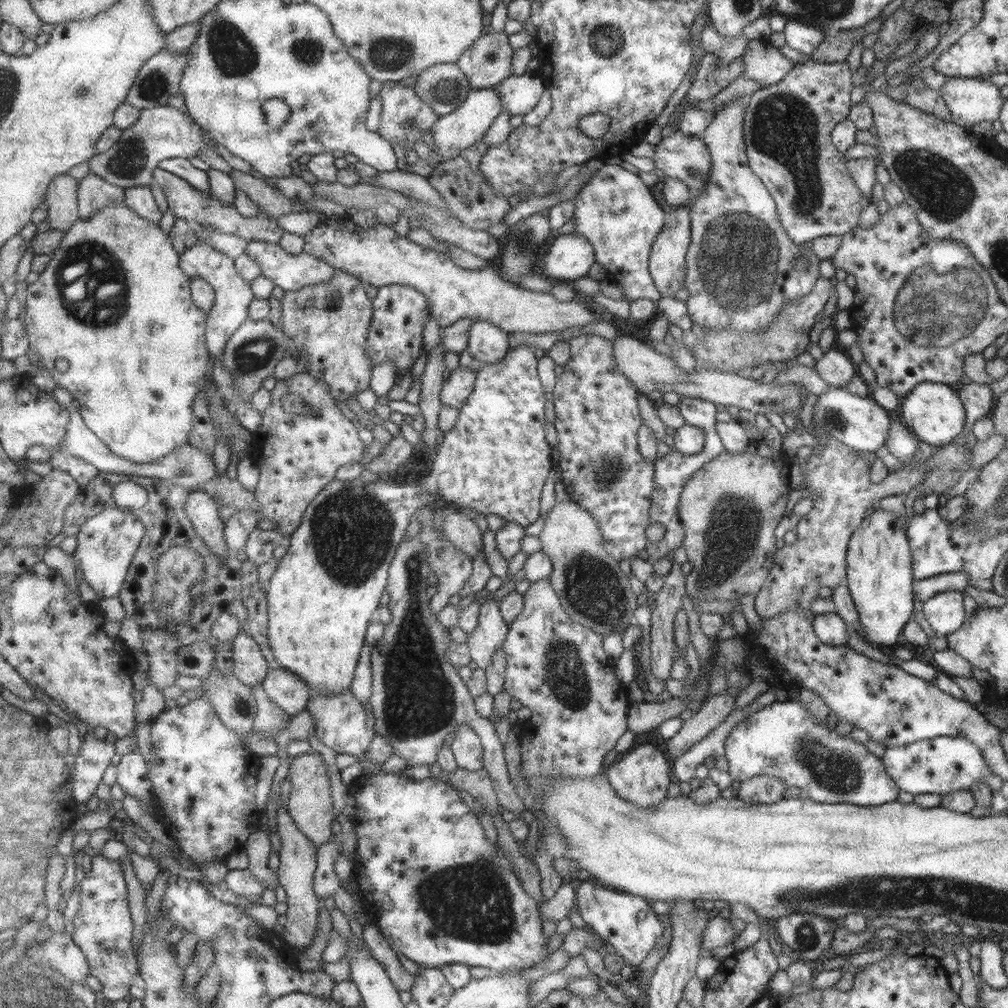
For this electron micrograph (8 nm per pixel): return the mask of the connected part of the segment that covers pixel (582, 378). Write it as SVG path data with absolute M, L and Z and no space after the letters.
M580 333L569 342L572 358L559 376L553 395L562 478L572 498L596 519L609 556L617 561L632 559L647 543L644 532L649 524L649 496L654 478L654 462L646 462L637 444L637 431L641 426L635 398L637 392L631 386L632 382L616 370L609 340Z

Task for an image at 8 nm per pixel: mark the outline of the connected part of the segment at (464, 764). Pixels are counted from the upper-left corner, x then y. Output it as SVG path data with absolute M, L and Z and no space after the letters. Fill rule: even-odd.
M463 724L458 729L456 729L456 736L451 742L454 753L456 754L456 759L459 765L460 771L462 770L481 770L485 768L485 752L484 746L482 744L481 737L479 733L475 732L473 727Z

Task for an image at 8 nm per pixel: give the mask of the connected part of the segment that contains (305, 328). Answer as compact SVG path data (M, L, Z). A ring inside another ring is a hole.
M335 269L335 275L329 281L309 285L299 291L284 291L281 300L282 316L278 328L289 338L289 356L297 360L308 374L323 380L341 406L347 405L348 396L370 389L375 368L364 348L375 314L374 300L369 298L366 287L365 282L353 273Z

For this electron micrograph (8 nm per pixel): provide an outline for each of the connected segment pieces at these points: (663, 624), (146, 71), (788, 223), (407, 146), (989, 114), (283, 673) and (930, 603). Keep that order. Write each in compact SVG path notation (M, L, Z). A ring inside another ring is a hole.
M675 561L672 562L672 566L669 572L665 575L665 580L662 587L653 593L654 606L653 610L650 611L650 622L649 622L649 650L650 650L650 674L651 679L663 682L669 677L669 670L674 656L674 626L675 613L681 608L683 594L686 593L685 588L685 574L681 572L679 568L680 564Z
M165 46L143 64L127 101L140 109L167 106L176 94L181 93L187 63L186 52L173 54Z
M813 60L799 62L777 84L759 88L750 96L742 117L743 140L751 172L765 185L776 203L781 226L787 236L802 246L818 236L837 235L857 227L862 208L870 202L853 184L847 172L847 158L831 144L831 130L848 117L849 92L853 87L852 72L845 61L819 63Z
M401 81L384 83L379 95L384 102L382 124L379 133L389 142L398 144L405 150L413 150L413 144L417 140L423 140L423 134L425 132L433 132L433 129L435 129L434 126L440 121L441 116L435 112L429 102L425 102L417 94L417 88L413 84L405 85L401 84Z
M948 76L938 93L949 108L950 122L966 129L998 119L1004 101L995 84L977 77Z
M281 665L271 666L263 682L263 688L275 704L279 704L285 712L293 716L308 710L313 694L311 686L305 680Z
M947 591L937 593L923 603L923 616L937 636L955 632L967 618L962 600L961 592Z

